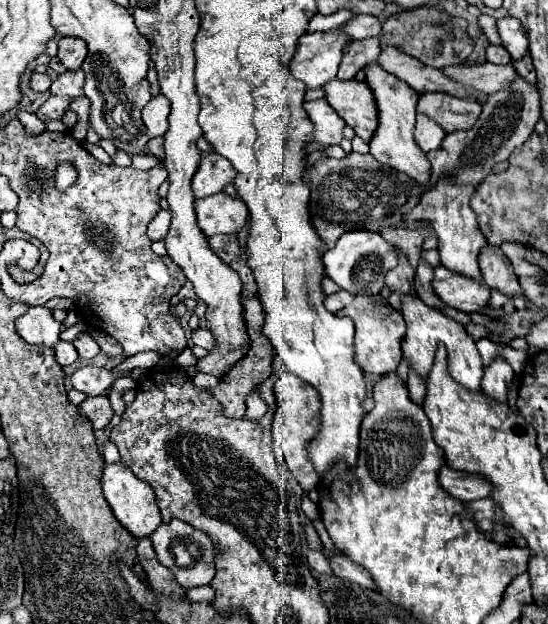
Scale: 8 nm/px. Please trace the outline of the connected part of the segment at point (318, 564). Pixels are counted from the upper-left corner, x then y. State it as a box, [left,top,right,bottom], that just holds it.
[308,550,332,574]

